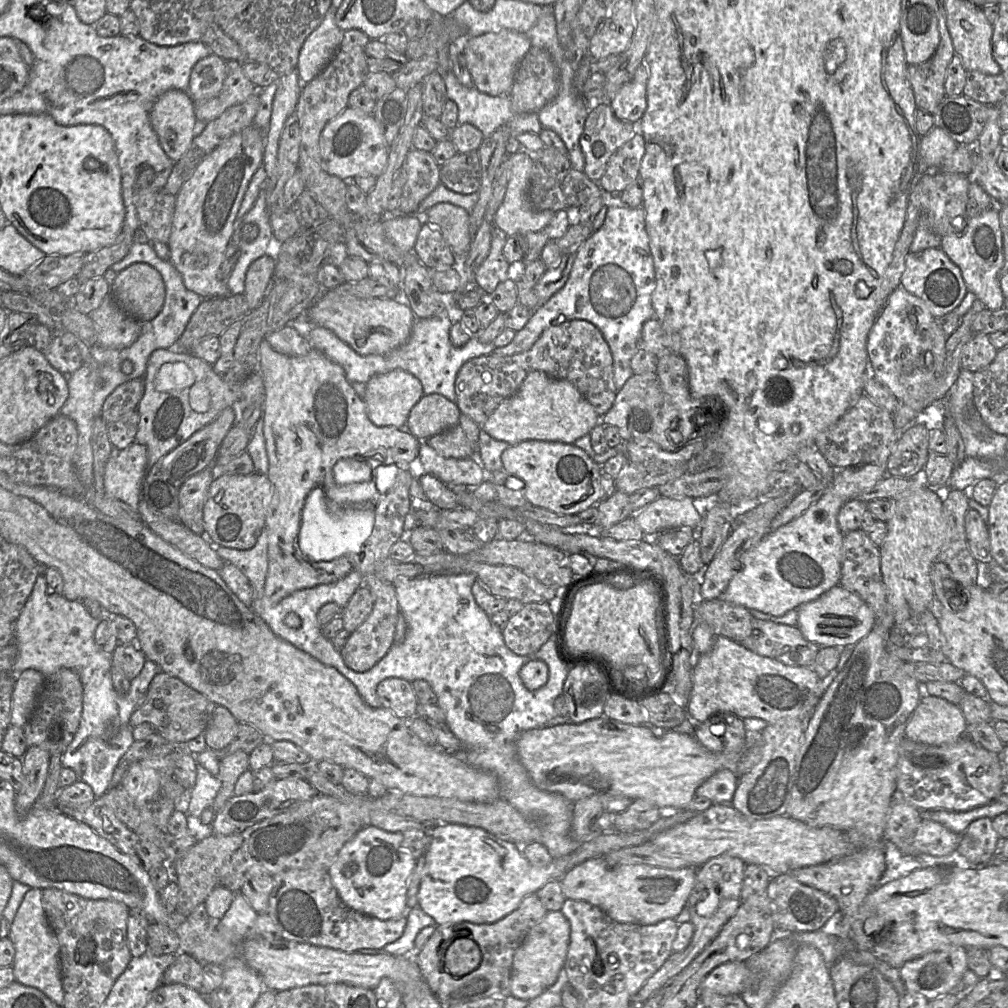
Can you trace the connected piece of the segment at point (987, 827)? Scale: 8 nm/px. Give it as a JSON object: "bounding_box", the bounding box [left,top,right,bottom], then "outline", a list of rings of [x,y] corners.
{"bounding_box":[957,817,1002,867],"outline":[[[982,817],[972,821],[961,834],[957,851],[966,864],[981,867],[993,862],[1002,840],[993,826],[993,819]]]}

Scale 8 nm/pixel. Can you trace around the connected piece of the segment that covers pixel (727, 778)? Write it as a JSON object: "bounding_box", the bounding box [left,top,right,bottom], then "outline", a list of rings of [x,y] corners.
{"bounding_box":[694,769,736,805],"outline":[[[723,769],[704,781],[694,793],[695,797],[704,797],[714,804],[729,805],[736,789],[736,775]]]}

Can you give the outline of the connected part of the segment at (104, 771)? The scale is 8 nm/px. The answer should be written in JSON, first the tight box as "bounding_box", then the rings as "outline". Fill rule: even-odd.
{"bounding_box":[13,574,161,798],"outline":[[[43,574],[37,578],[31,595],[14,623],[13,641],[16,646],[13,663],[15,676],[27,669],[35,669],[46,678],[61,668],[78,673],[83,686],[82,714],[73,740],[62,753],[61,765],[74,770],[78,779],[93,789],[96,798],[108,791],[119,760],[135,741],[130,717],[136,710],[138,697],[148,691],[153,677],[161,672],[160,666],[146,659],[141,672],[130,681],[128,693],[117,694],[112,684],[112,654],[104,652],[95,641],[99,623],[100,620],[93,618],[81,601],[71,601],[63,595],[52,593]],[[98,753],[106,757],[106,763],[100,771],[93,767]]]}

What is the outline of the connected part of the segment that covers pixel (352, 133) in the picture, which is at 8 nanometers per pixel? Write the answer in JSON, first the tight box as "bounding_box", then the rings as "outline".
{"bounding_box":[320,107,389,181],"outline":[[[347,107],[339,116],[330,120],[320,137],[320,157],[323,169],[345,181],[352,181],[357,176],[380,176],[387,166],[388,152],[389,147],[374,116],[351,107]]]}

